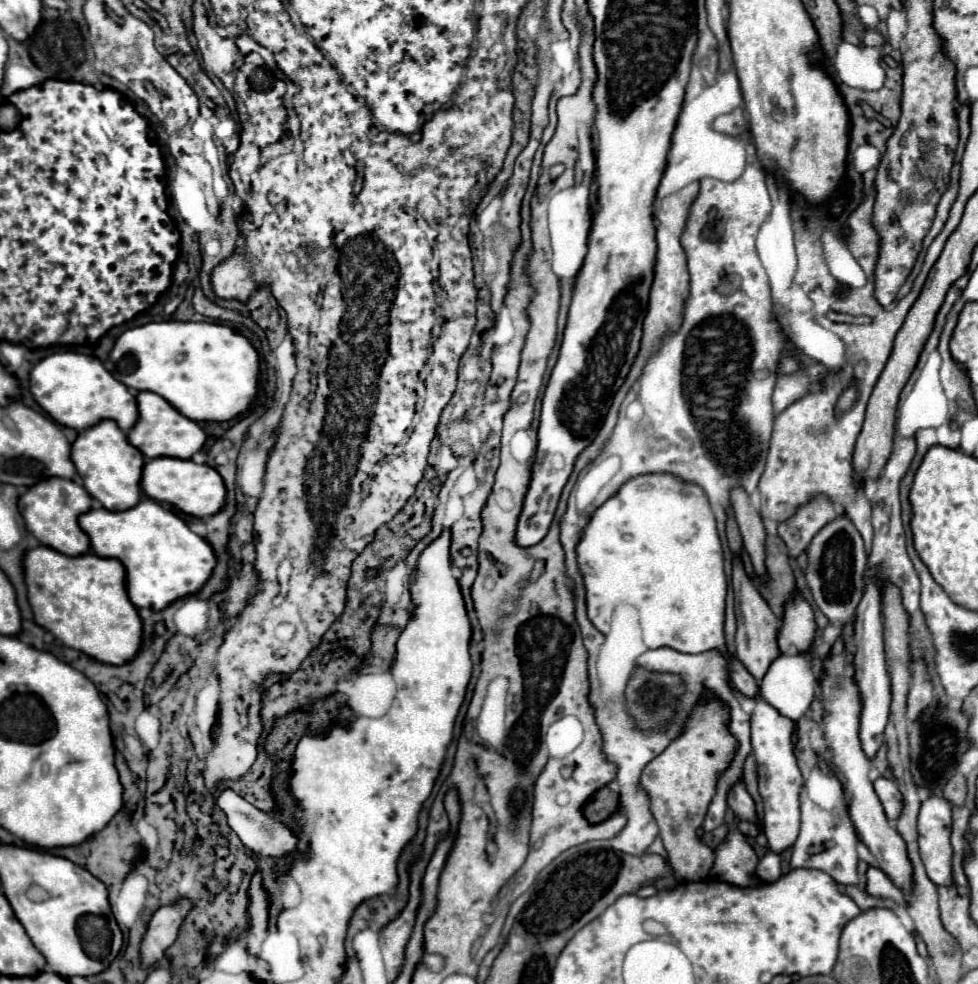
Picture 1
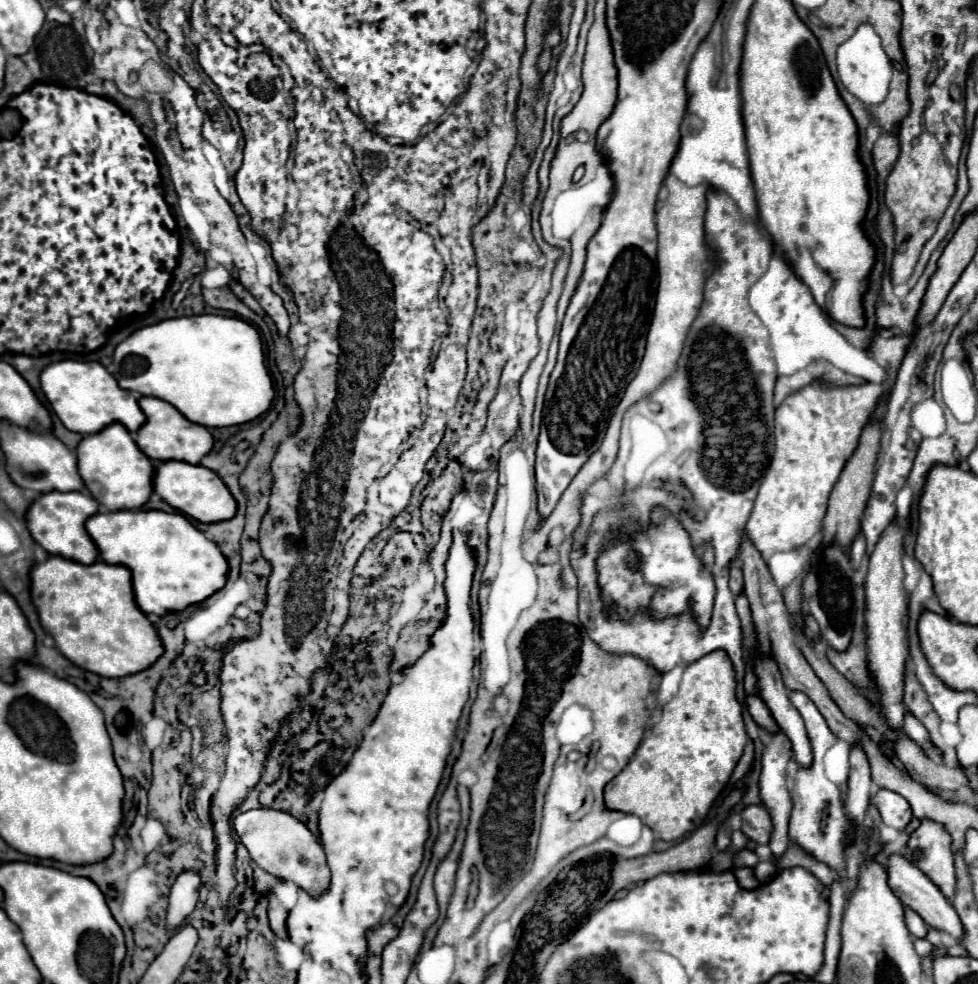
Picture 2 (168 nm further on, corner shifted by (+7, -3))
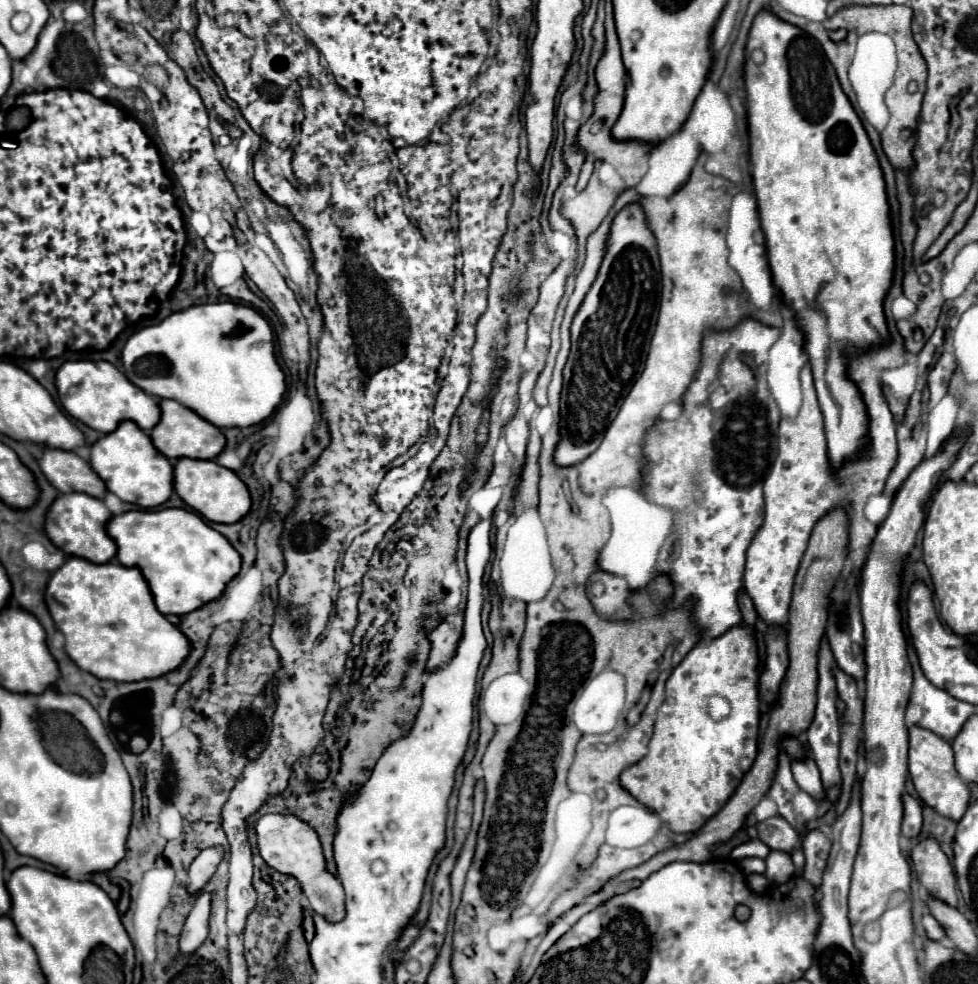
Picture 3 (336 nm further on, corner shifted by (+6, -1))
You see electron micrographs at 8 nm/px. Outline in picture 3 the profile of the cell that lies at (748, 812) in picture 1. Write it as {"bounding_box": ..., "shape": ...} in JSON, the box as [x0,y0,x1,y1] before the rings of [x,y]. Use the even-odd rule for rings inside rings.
{"bounding_box":[757,815,801,853],"shape":[[[779,815],[769,817],[767,821],[759,823],[757,831],[759,831],[759,839],[771,849],[779,849],[779,851],[791,853],[795,847],[801,845],[799,833],[793,831],[793,827]]]}

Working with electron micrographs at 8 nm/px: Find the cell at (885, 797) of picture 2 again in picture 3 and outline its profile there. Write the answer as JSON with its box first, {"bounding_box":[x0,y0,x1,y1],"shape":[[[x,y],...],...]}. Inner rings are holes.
{"bounding_box":[901,795,921,837],"shape":[[[903,795],[903,823],[901,823],[901,833],[905,837],[917,837],[921,831],[921,805],[915,797]]]}

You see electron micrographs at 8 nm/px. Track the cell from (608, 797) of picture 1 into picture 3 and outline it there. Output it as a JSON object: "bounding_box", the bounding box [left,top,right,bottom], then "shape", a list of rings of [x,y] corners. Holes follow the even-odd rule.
{"bounding_box":[619,589,759,833],"shape":[[[741,589],[737,599],[740,610],[743,611],[745,627],[733,627],[733,629],[729,629],[725,635],[721,635],[721,637],[717,637],[717,639],[709,639],[709,641],[703,641],[701,645],[695,645],[695,647],[687,653],[687,657],[673,669],[673,673],[671,673],[671,677],[667,679],[667,685],[665,685],[665,701],[663,701],[663,705],[657,709],[655,731],[653,731],[653,737],[651,737],[651,741],[649,741],[649,751],[647,751],[647,755],[645,755],[641,761],[637,761],[635,765],[629,765],[627,769],[623,769],[623,773],[619,775],[621,787],[623,787],[625,791],[629,791],[629,793],[631,793],[639,803],[643,803],[647,809],[651,809],[653,813],[657,813],[657,817],[661,819],[661,823],[665,823],[673,833],[695,833],[695,831],[699,831],[699,829],[703,827],[703,823],[705,823],[709,817],[713,817],[713,815],[725,805],[725,801],[733,795],[733,791],[737,789],[739,781],[741,781],[743,775],[749,771],[749,767],[753,765],[755,755],[757,755],[757,733],[759,733],[759,697],[757,697],[757,691],[759,691],[759,689],[757,689],[757,681],[759,681],[759,673],[757,673],[757,649],[755,649],[755,639],[753,639],[753,635],[751,635],[751,627],[755,627],[755,623],[759,621],[759,615],[757,615],[757,611],[755,611],[755,607],[753,607],[753,601],[751,601],[751,597],[747,595],[746,591]],[[711,695],[721,695],[721,697],[727,699],[729,705],[731,705],[729,715],[723,717],[721,721],[715,721],[715,719],[709,715],[709,711],[707,711],[707,699],[709,699]]]}

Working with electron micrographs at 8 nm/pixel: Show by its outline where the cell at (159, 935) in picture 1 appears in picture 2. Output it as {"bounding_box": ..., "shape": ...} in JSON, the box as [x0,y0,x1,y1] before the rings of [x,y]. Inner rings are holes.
{"bounding_box":[168,869,200,929],"shape":[[[188,869],[178,875],[170,891],[170,905],[168,905],[168,927],[176,929],[184,923],[184,919],[194,911],[198,901],[200,889],[200,875],[196,869]]]}

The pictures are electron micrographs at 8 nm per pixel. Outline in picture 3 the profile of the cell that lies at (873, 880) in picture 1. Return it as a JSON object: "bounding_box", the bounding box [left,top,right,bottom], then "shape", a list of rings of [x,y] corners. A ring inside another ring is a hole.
{"bounding_box":[921,915,945,941],"shape":[[[923,915],[921,925],[923,925],[923,929],[925,929],[925,933],[927,933],[927,937],[929,937],[929,939],[933,939],[933,941],[941,941],[941,939],[945,937],[943,927],[935,921],[935,917],[933,917],[933,915]]]}

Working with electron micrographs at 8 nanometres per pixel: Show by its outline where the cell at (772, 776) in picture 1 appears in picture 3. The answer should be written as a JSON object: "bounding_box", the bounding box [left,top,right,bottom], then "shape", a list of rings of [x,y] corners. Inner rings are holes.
{"bounding_box":[765,851,795,883],"shape":[[[771,851],[767,861],[767,871],[765,877],[771,883],[785,883],[795,875],[795,865],[791,861],[791,855],[787,851]]]}

